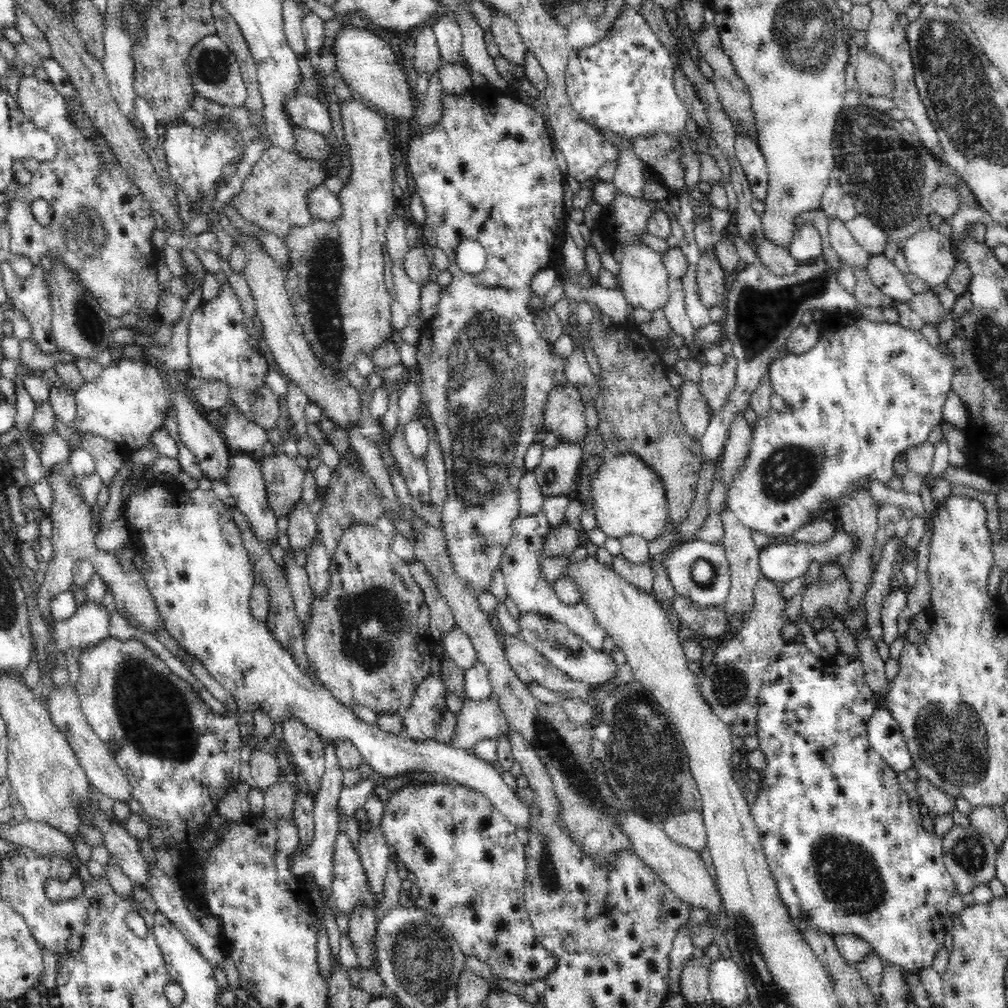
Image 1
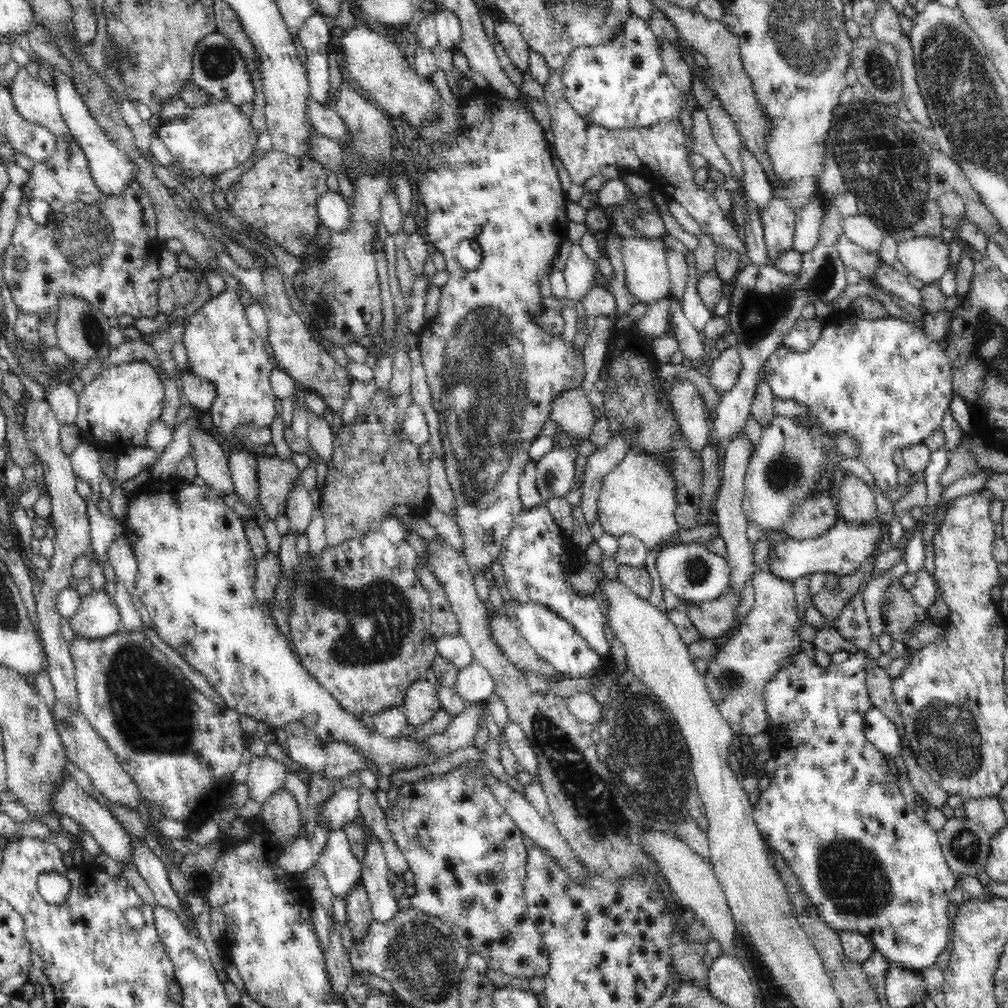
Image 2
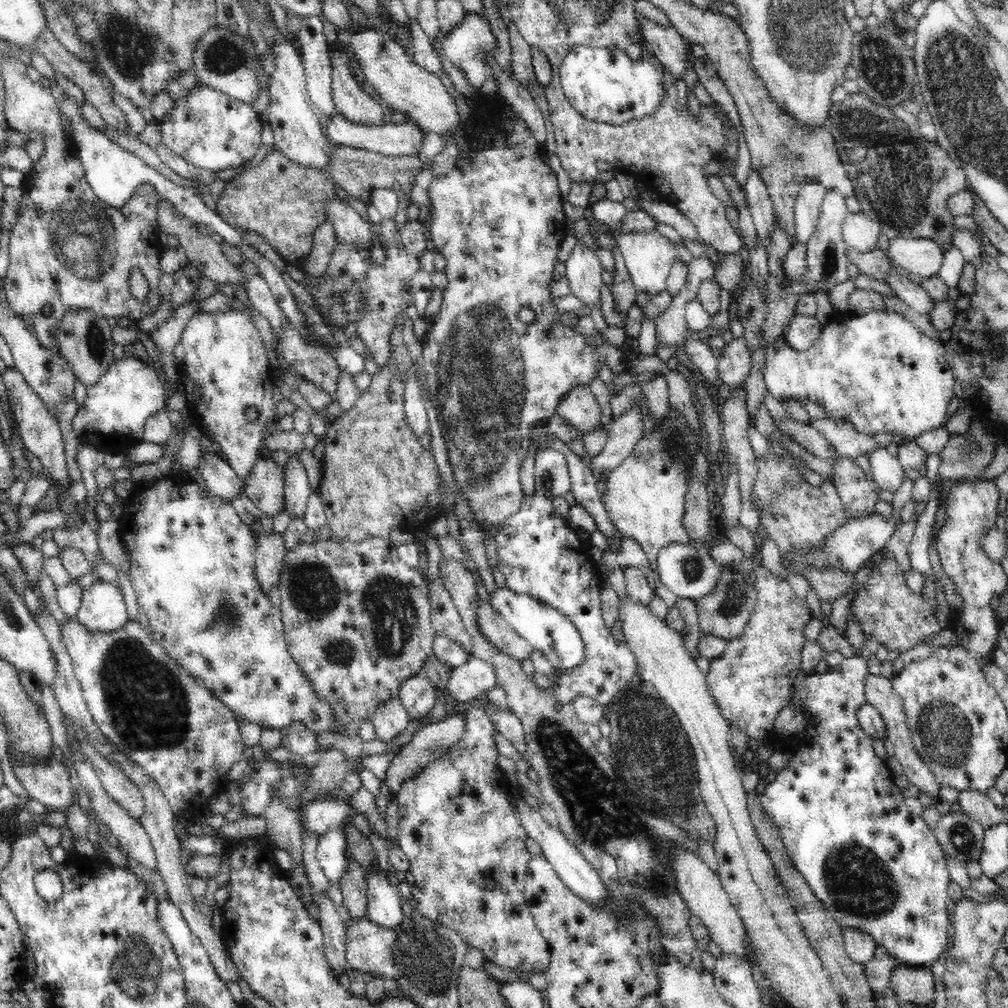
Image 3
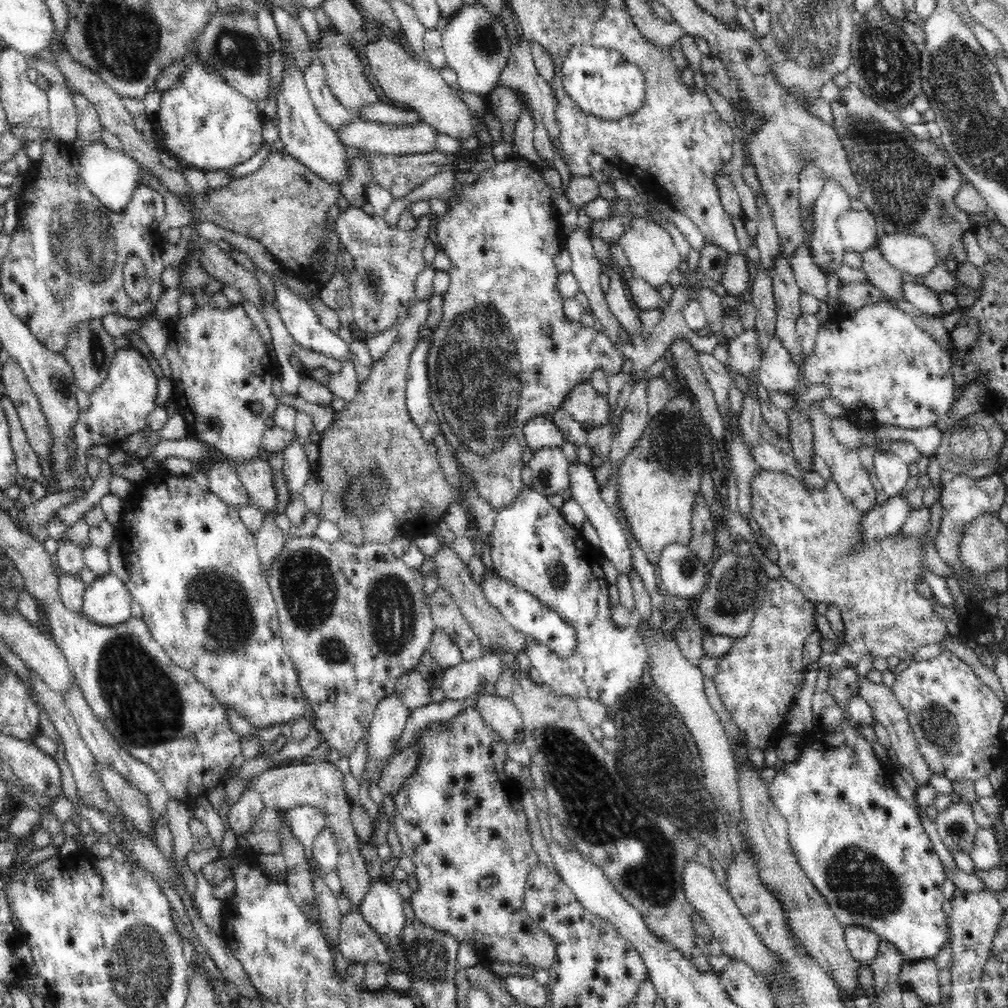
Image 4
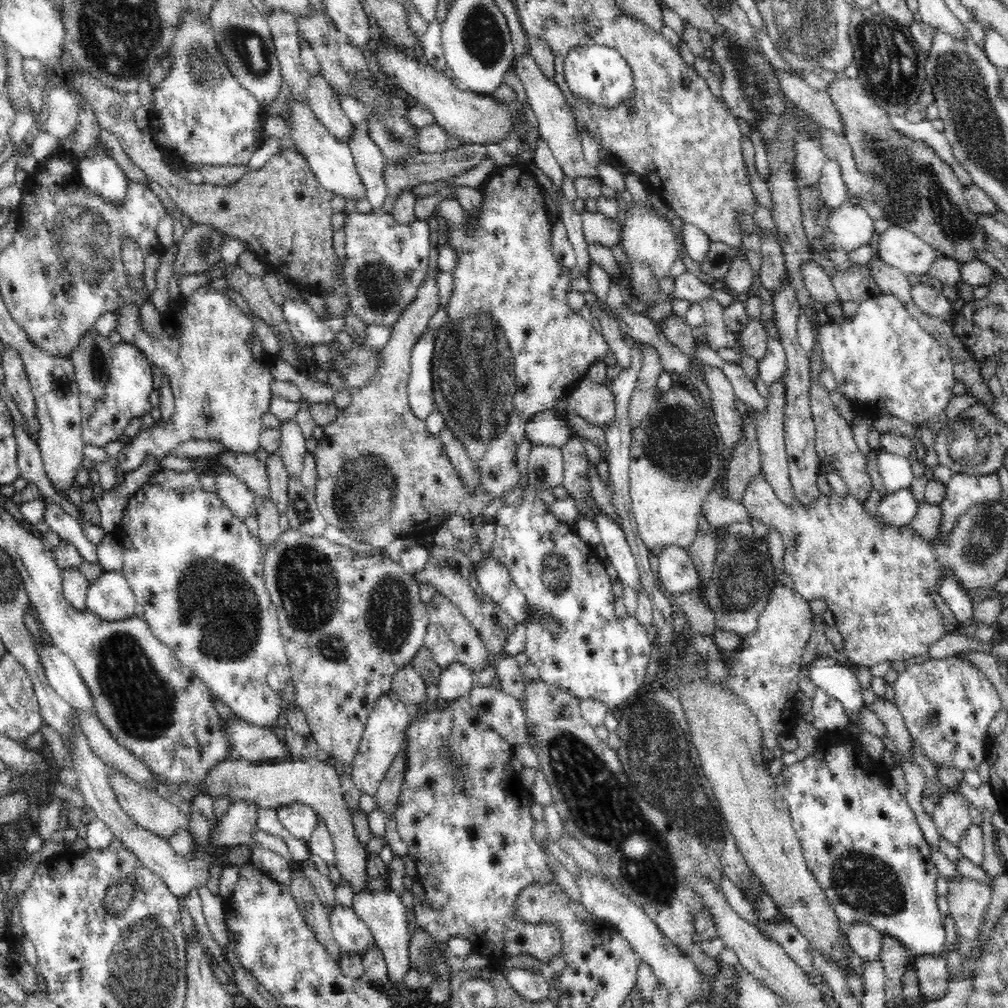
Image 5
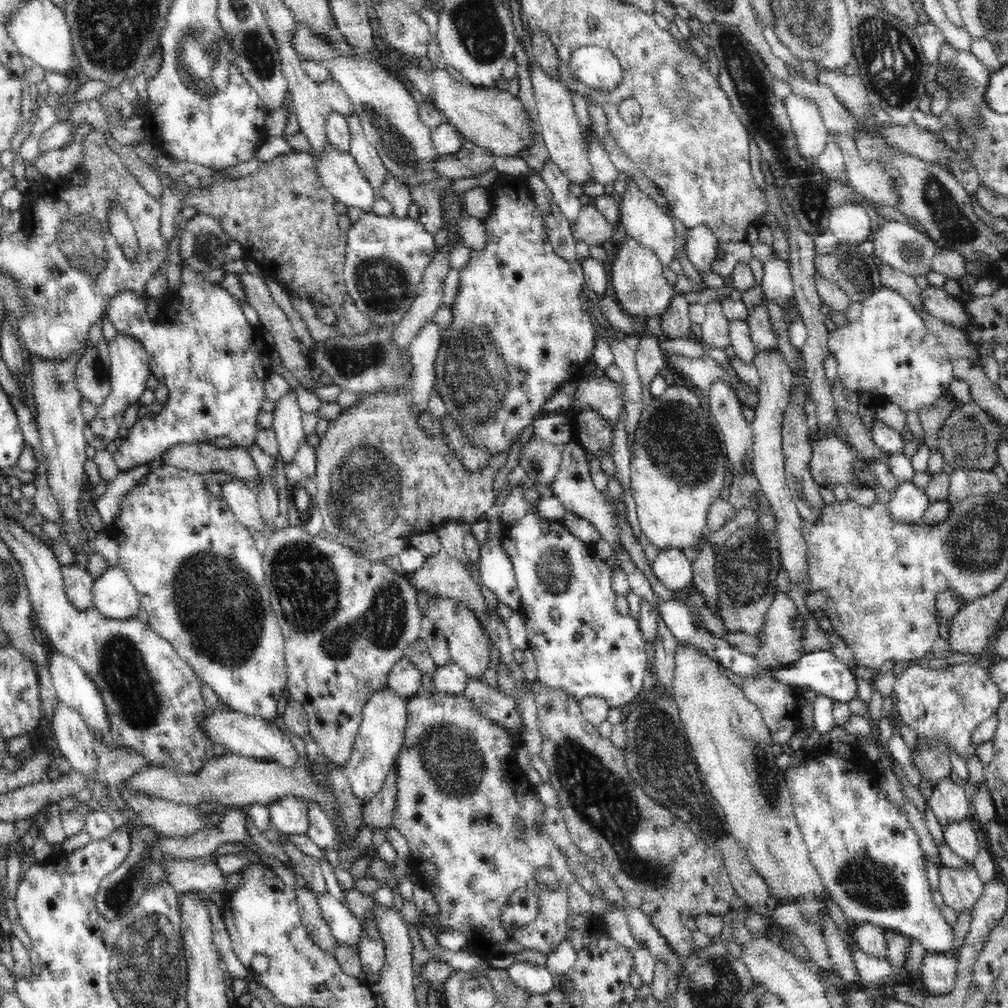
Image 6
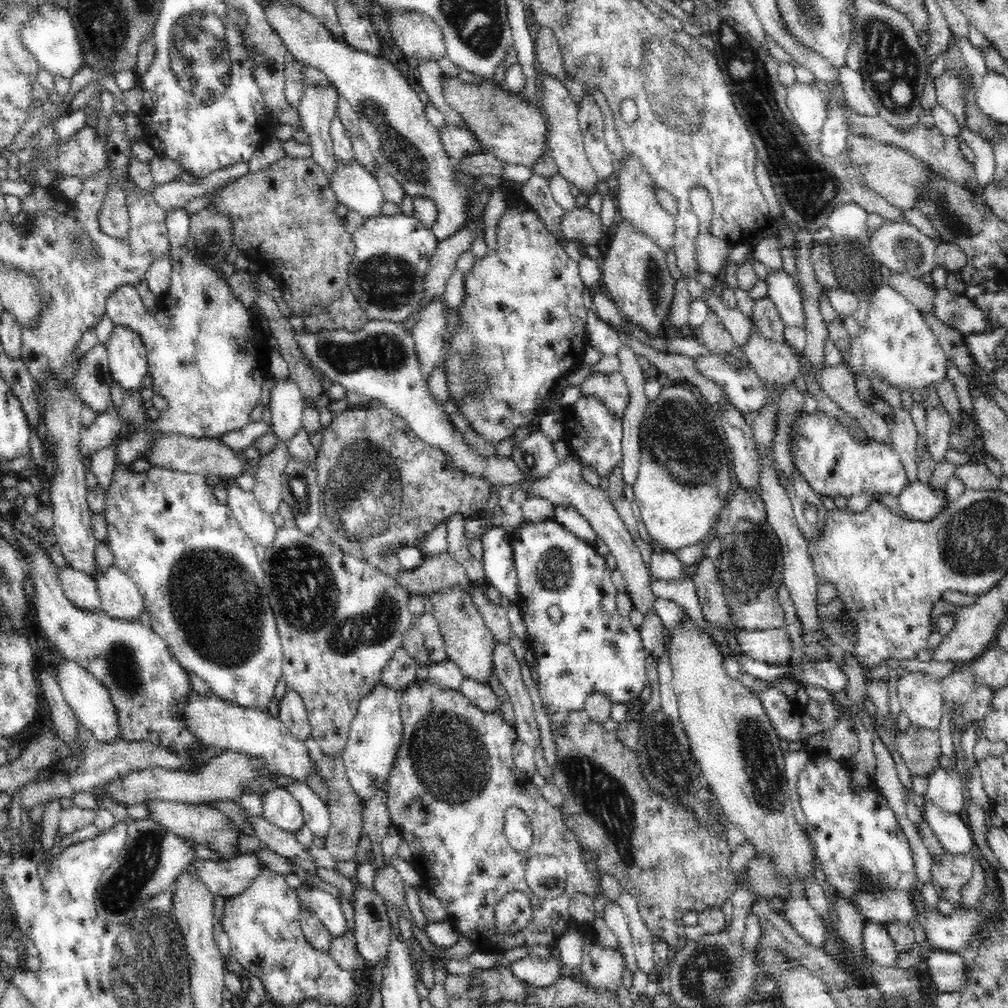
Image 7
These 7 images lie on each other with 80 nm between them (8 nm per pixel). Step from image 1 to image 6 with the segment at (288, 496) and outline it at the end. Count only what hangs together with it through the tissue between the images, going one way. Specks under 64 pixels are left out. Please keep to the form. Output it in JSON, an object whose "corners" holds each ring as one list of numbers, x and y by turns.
{"corners":[[207,441,174,445,159,457,164,465,176,466,179,470,191,470,199,475,225,472,231,478,243,481,253,478,257,486,262,478,247,450,218,448]]}

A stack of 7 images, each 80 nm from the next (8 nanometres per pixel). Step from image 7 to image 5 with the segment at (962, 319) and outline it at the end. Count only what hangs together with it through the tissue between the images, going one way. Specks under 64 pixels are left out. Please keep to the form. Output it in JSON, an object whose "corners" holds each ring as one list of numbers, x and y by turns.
{"corners":[[919,283,909,288,909,294,922,312,945,321,953,320,952,322,954,322,952,314,954,314,956,307,943,295,942,290,938,290,932,285,926,286,926,284]]}

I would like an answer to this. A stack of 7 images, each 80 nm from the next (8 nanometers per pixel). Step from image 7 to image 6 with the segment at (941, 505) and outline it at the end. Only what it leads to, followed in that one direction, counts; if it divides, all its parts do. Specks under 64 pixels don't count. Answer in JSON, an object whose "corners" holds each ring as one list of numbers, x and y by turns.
{"corners":[[910,481,900,484,891,493,886,507,894,519,907,523,920,520,930,504,930,497,928,497,926,490]]}

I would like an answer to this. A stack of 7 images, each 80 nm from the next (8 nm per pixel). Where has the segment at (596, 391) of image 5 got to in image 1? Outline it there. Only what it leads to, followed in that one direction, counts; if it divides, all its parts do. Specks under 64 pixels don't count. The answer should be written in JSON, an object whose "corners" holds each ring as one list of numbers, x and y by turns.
{"corners":[[572,384,557,385,545,402,543,430,557,435,564,443,580,443,587,431,586,408,580,392]]}

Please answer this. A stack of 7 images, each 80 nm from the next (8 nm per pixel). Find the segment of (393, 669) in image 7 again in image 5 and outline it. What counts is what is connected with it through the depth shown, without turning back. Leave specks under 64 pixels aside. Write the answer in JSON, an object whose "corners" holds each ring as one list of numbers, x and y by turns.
{"corners":[[410,665,399,670,392,678,392,693,405,703,418,704,426,701,426,682]]}

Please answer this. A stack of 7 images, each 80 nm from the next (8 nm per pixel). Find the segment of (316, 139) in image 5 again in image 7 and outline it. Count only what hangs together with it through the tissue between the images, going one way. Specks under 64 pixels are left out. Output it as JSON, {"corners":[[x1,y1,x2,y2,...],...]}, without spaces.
{"corners":[[337,160,329,183,339,204,365,219,381,216,386,198,375,176,357,161]]}

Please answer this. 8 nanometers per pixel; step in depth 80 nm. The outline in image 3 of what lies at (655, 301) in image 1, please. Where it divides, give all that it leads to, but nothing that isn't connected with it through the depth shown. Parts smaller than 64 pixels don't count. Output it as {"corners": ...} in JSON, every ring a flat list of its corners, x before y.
{"corners":[[614,229,610,235,616,239,617,246,623,254,625,266,628,268,634,288,646,291,652,296,662,293,667,287,672,264,680,258,678,248,674,243,658,233,656,229,644,232,632,231,626,234,615,232]]}

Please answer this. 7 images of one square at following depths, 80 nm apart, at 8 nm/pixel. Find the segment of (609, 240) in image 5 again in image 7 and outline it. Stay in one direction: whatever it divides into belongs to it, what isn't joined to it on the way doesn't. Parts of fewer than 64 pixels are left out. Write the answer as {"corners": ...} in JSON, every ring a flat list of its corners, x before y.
{"corners":[[586,207,576,208,574,212,564,212,558,230,568,241,583,242,586,246,597,245,601,234,600,215,590,212]]}

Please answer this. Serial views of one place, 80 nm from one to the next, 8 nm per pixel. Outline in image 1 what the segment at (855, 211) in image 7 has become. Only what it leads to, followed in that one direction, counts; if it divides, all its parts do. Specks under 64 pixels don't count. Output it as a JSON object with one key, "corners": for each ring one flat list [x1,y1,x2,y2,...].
{"corners":[[859,215,845,222,846,228,857,240,857,243,870,255,883,254,884,245,889,240,886,232,876,226,866,216]]}

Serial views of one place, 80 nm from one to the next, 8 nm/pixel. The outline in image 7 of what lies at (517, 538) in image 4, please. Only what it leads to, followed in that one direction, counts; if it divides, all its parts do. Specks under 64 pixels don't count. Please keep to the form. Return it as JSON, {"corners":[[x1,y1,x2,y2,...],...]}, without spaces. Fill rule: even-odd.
{"corners":[[551,519,540,522,524,522,516,532,509,534,509,544,512,547,518,577,519,601,517,605,524,617,524,623,526,623,526,628,528,629,527,634,530,636,530,642,532,642,530,648,536,652,535,656,538,658,538,680,540,680,540,682,538,682,537,685,540,697,542,701,544,701,544,705,548,707,548,717,551,727,559,731,567,714,572,710,584,709,586,697,598,692,608,697,608,699,612,701,612,704,618,704,620,701,636,701,640,696,640,692,649,684,646,672,646,659,648,655,644,649,640,632,632,626,630,618,623,618,618,615,616,608,616,587,614,587,612,583,612,571,610,571,608,565,606,565,605,556,598,554,595,547,589,542,578,538,578,536,572,533,572,531,569,531,565,526],[550,606,557,606,558,610,562,612,562,620,560,620,558,624,552,622,550,616,548,616,548,608,550,608]]}

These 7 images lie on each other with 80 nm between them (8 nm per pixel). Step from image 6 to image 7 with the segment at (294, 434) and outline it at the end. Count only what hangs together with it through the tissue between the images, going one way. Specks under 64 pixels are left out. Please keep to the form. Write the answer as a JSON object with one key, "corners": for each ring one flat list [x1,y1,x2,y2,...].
{"corners":[[273,377,274,386,270,392,269,408,272,412,271,428,277,439,289,443,292,435,303,426,303,403,299,386,291,379]]}

